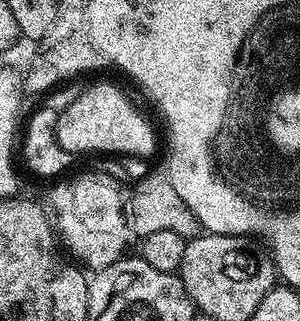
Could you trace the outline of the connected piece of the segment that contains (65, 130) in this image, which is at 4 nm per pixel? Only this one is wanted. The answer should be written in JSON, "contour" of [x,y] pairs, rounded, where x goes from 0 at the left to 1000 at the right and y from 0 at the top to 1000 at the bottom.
{"contour":[[[383,262],[297,265],[223,340],[197,349],[183,414],[190,442],[243,480],[387,474],[397,486],[503,486],[517,474],[517,411],[500,380]]]}

